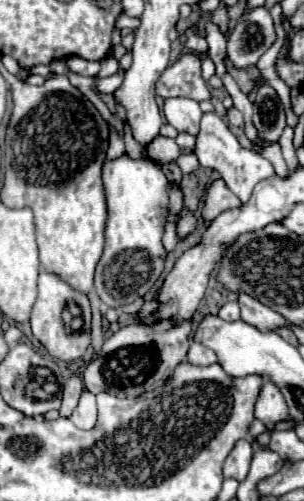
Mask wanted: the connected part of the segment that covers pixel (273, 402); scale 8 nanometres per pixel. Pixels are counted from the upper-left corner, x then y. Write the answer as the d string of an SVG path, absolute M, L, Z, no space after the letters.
M265 382L257 402L255 402L255 418L265 422L269 428L281 420L287 420L287 404L279 392L279 388L273 382Z

